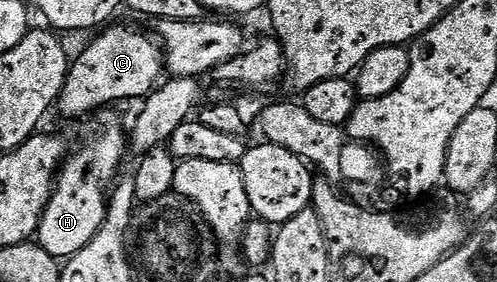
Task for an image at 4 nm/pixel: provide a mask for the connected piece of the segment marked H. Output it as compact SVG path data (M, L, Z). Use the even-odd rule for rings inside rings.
M103 108L97 111L96 117L93 119L95 122L90 126L94 135L75 154L73 151L62 163L62 169L58 171L54 190L51 192L48 204L42 213L36 235L37 245L42 246L44 252L48 252L53 258L59 260L70 259L74 254L84 249L92 238L100 232L101 225L104 224L108 191L119 172L120 163L128 154L128 134L124 126L122 130L122 118L116 111L117 109L114 108Z

